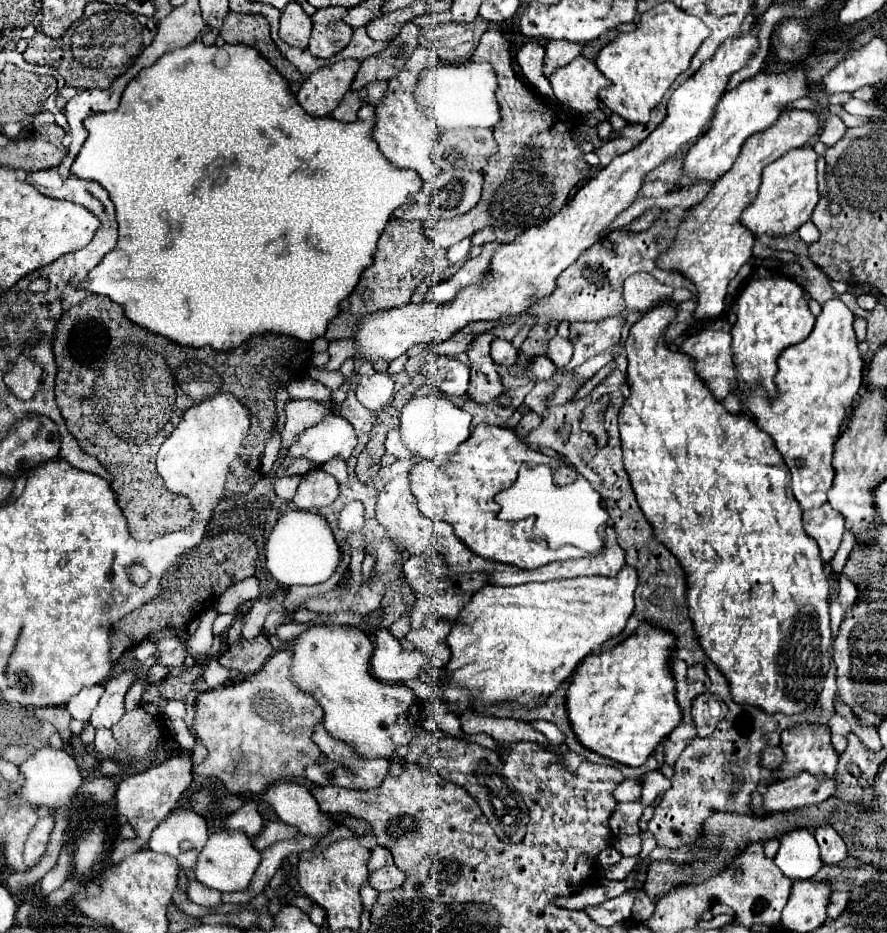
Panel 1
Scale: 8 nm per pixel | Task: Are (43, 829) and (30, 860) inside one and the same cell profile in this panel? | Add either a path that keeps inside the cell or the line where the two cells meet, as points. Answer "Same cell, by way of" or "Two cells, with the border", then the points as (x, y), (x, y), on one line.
Same cell, by way of (30, 845)

